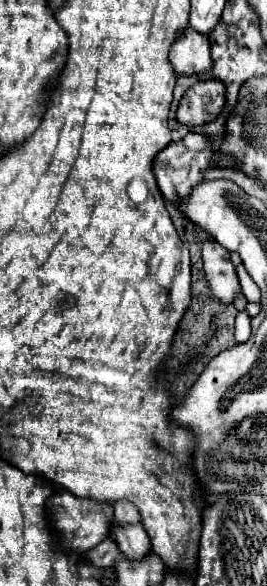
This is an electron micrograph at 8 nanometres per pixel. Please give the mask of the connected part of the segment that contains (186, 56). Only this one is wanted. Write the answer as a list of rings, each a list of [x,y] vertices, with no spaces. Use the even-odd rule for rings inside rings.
[[[187,26],[181,38],[173,44],[169,60],[177,76],[203,74],[209,70],[209,66],[213,66],[209,54],[209,38],[205,34],[197,34],[191,26]]]

